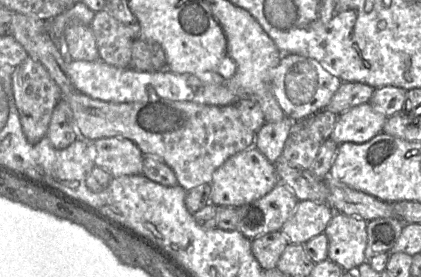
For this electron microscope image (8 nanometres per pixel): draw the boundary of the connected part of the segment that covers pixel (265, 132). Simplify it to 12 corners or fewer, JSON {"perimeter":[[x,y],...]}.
{"perimeter":[[265,122],[254,146],[274,165],[282,156],[292,123]]}

